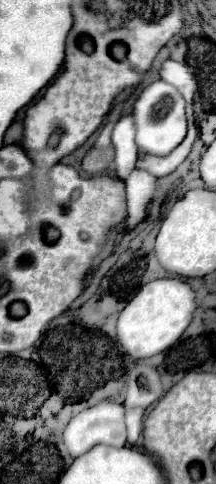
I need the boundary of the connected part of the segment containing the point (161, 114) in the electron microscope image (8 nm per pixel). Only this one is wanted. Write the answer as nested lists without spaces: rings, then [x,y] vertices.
[[[156,80],[146,86],[134,102],[132,116],[136,120],[136,144],[138,154],[166,156],[170,154],[186,136],[186,100],[176,88],[164,80]]]

